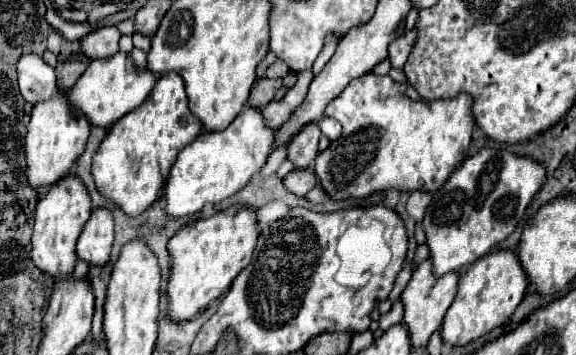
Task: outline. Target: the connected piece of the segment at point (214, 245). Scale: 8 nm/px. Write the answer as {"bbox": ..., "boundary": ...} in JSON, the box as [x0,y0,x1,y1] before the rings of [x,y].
{"bbox":[168,206,258,322],"boundary":[[[230,206],[224,212],[216,212],[210,218],[198,220],[194,226],[188,224],[176,232],[168,242],[168,252],[172,258],[170,278],[168,278],[168,320],[186,322],[212,300],[228,290],[228,284],[238,276],[238,272],[250,264],[252,252],[258,240],[256,212],[250,208]]]}

